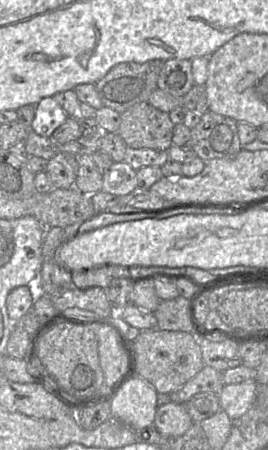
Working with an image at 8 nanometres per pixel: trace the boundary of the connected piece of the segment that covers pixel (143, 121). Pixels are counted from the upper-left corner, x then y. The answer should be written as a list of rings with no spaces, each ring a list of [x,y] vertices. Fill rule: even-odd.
[[[141,102],[120,114],[121,123],[117,133],[128,147],[167,151],[172,145],[175,124],[168,113]]]

